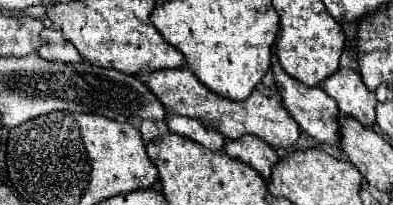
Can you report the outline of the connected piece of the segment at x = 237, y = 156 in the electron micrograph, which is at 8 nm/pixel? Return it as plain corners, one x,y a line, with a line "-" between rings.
243,136
241,140
227,142
223,150
233,160
239,160
239,162
249,164
251,168
255,168
265,180
271,176
273,164
279,162
277,152
271,146
267,146
263,140
255,138
255,136

